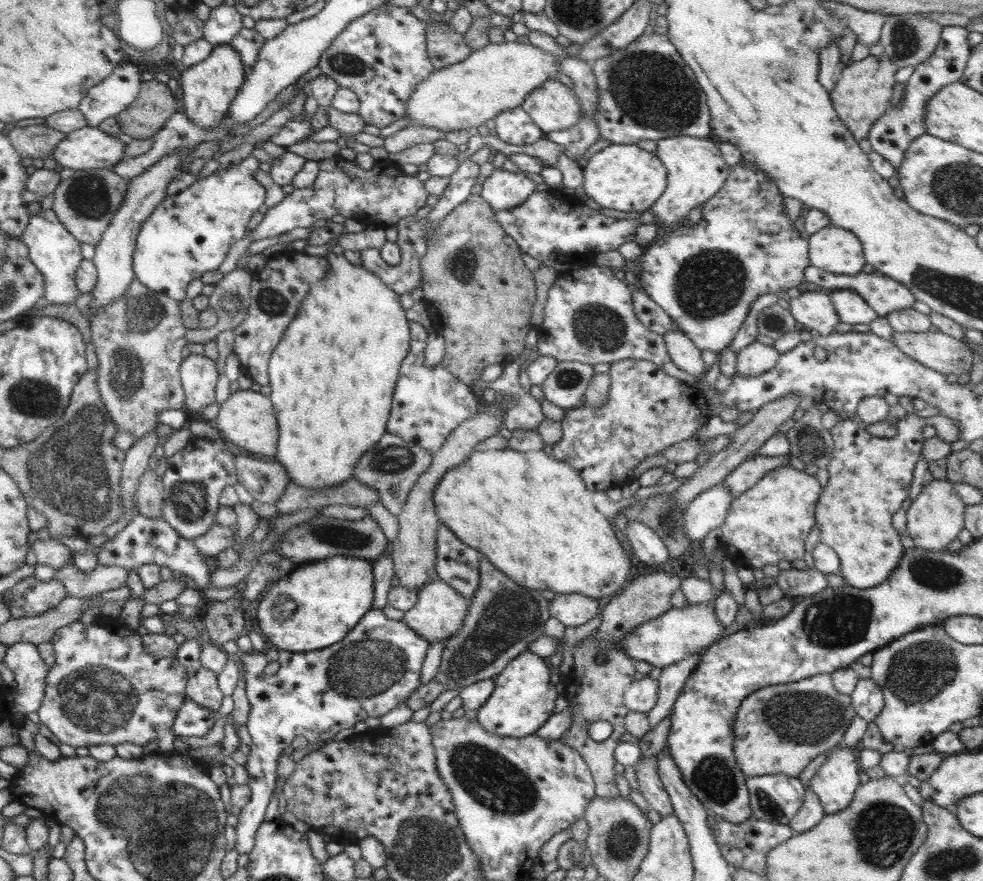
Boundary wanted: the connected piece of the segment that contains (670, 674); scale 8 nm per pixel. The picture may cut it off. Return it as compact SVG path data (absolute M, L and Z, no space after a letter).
M700 654L684 658L676 664L666 666L666 668L661 668L662 672L658 678L658 700L656 705L647 712L650 730L670 715L676 697L682 691L686 678L688 678L698 661L700 661Z

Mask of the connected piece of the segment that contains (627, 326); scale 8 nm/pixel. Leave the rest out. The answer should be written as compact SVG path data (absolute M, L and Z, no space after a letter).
M596 264L584 265L582 269L568 270L562 273L548 290L548 298L544 308L544 318L537 327L537 347L539 354L554 358L556 363L578 361L587 365L612 364L626 358L646 359L664 369L666 374L676 377L690 386L696 386L698 377L684 372L672 362L668 354L664 337L646 328L634 313L632 292L626 280L617 278L608 266Z

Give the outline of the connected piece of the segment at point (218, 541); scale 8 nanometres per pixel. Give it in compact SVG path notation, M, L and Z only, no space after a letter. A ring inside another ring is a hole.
M214 524L200 537L192 538L192 543L208 561L215 562L218 554L228 547L236 546L234 534L237 526L226 527Z

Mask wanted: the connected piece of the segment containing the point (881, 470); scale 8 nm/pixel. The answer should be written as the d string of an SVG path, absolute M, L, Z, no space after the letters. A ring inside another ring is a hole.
M912 413L900 418L898 433L891 438L880 438L843 418L829 430L834 439L833 458L826 467L830 478L815 506L815 523L820 527L820 541L838 553L839 574L850 587L868 590L883 584L902 558L905 548L891 519L909 497L926 425L940 430L946 442L959 439L954 420L940 415L920 418Z

